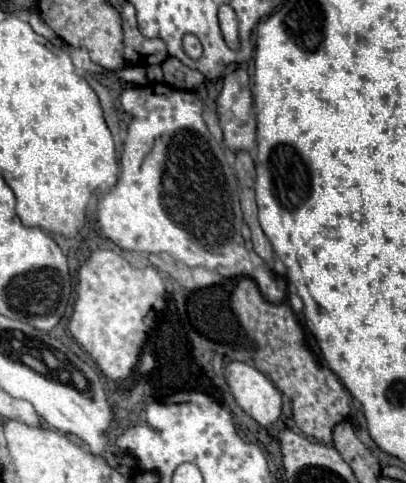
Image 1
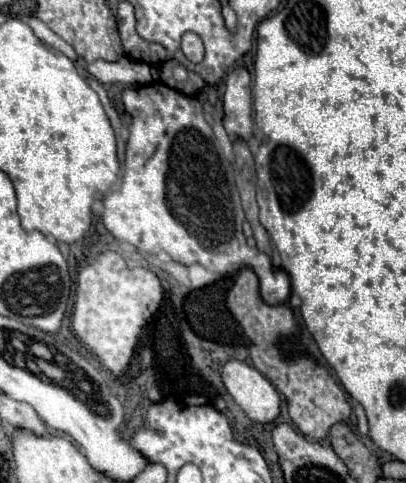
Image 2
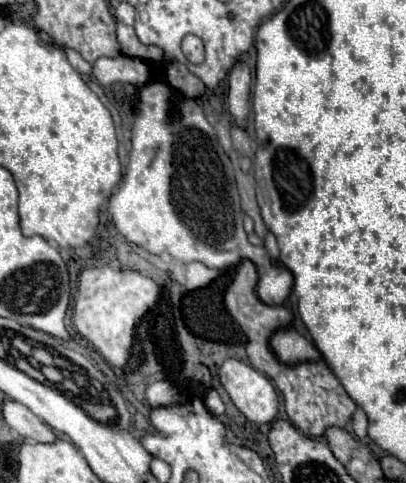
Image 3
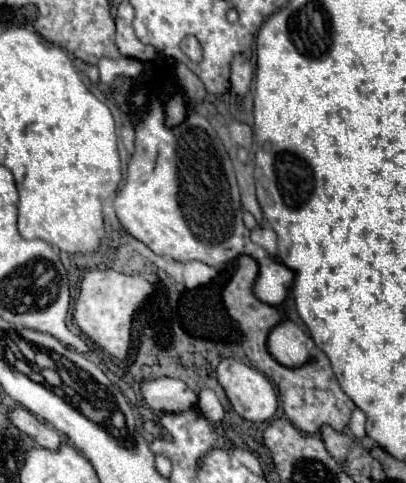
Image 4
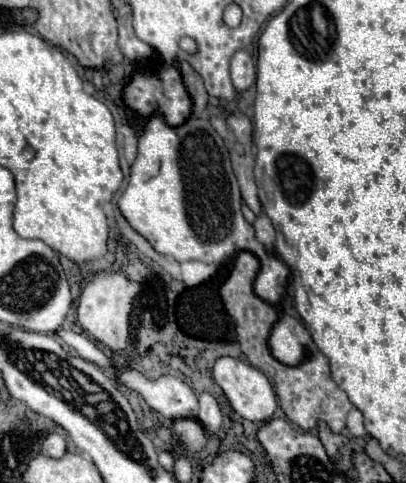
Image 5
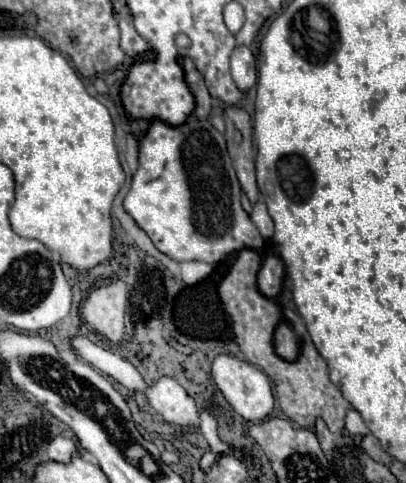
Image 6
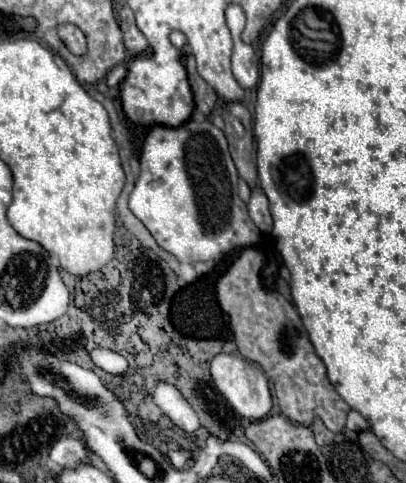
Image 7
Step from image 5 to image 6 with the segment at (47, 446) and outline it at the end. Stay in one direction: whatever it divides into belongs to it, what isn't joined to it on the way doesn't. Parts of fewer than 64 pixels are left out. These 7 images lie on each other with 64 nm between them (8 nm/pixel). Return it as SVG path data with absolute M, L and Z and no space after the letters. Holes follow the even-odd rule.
M56 436L48 444L48 458L56 462L68 462L76 454L76 442L70 438Z

